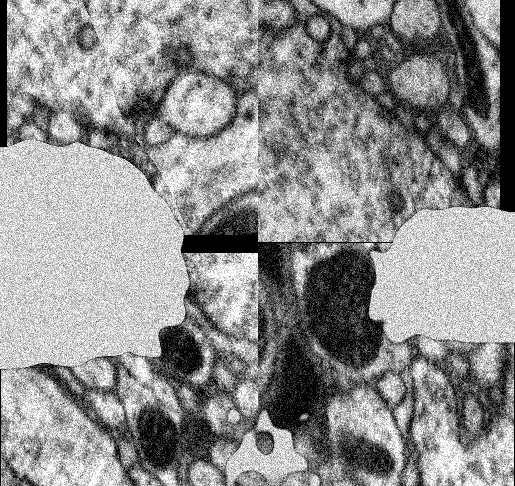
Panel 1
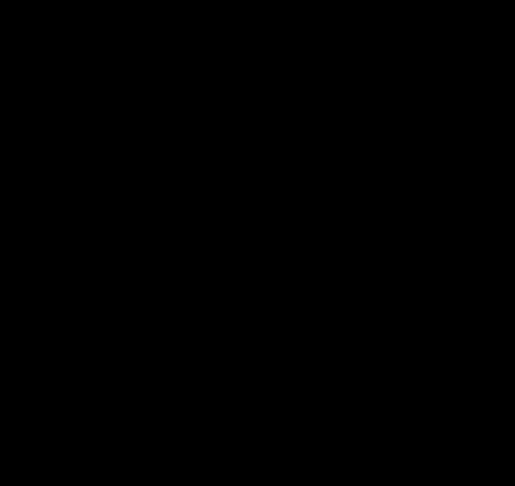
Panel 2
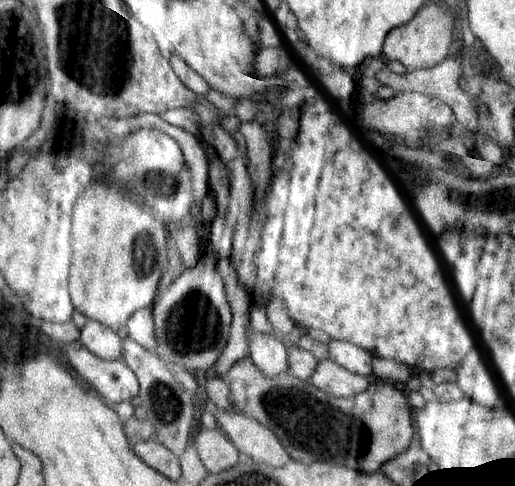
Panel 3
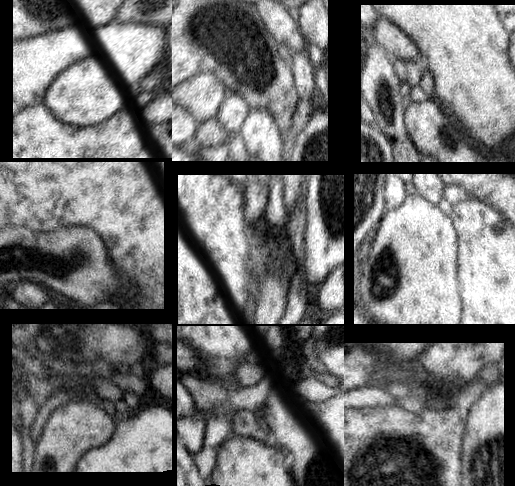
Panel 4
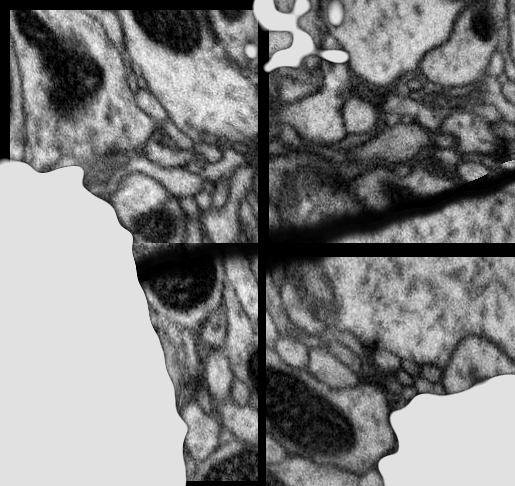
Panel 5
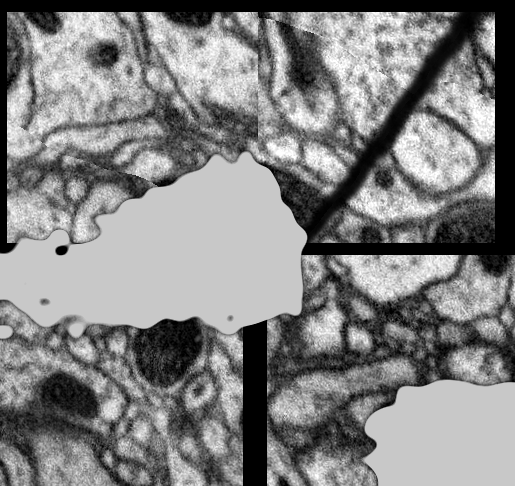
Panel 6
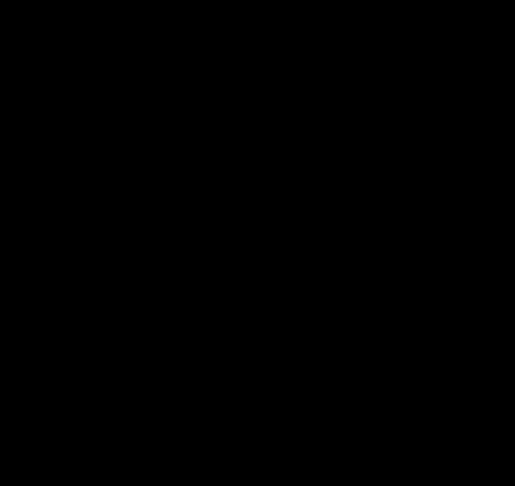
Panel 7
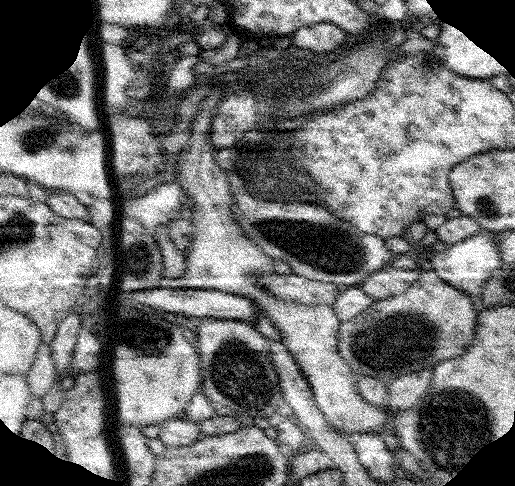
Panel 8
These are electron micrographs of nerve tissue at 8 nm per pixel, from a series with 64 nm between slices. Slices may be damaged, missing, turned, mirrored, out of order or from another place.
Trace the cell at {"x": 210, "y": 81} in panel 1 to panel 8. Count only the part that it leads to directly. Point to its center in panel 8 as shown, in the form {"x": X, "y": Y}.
{"x": 498, "y": 187}

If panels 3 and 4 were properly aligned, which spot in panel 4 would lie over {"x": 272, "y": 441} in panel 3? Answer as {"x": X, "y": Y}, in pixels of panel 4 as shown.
{"x": 269, "y": 24}

